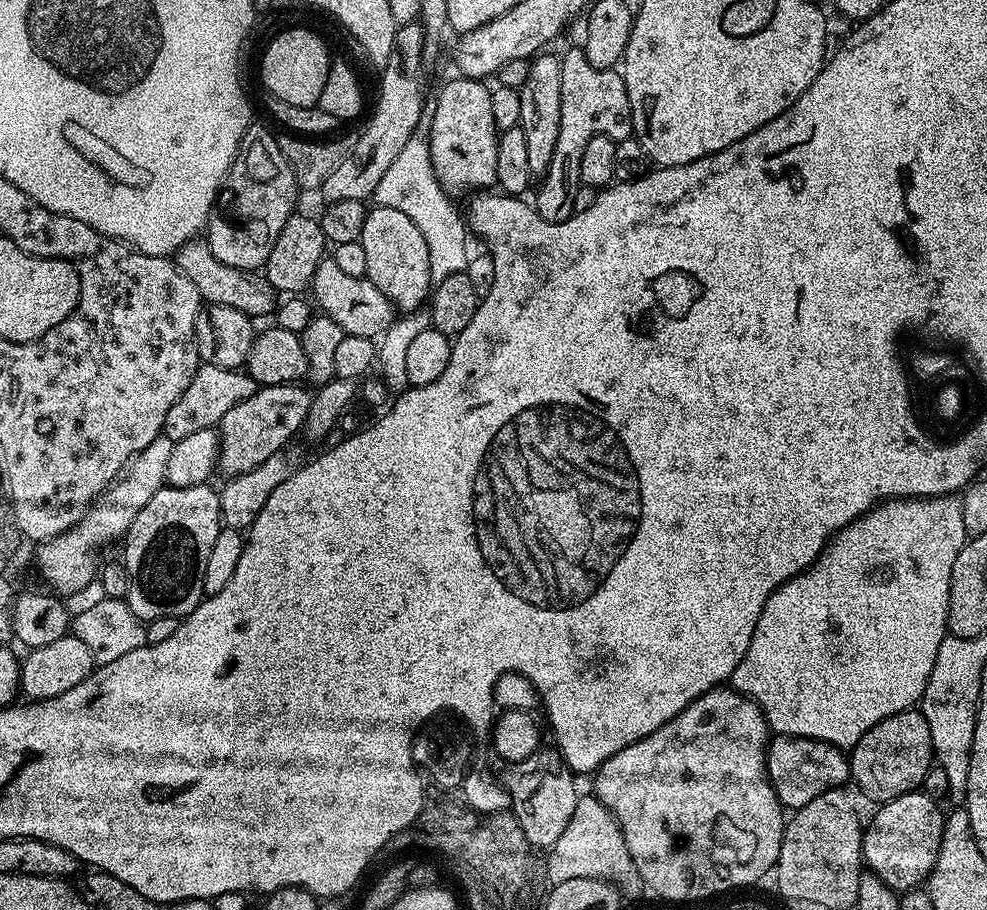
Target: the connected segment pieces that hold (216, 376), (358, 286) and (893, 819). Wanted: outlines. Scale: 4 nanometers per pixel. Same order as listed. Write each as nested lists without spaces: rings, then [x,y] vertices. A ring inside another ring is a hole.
[[[201,363],[194,378],[190,378],[190,386],[186,386],[186,390],[182,390],[182,394],[174,401],[174,406],[170,406],[162,434],[168,441],[175,442],[198,430],[216,428],[220,420],[226,418],[226,413],[234,410],[238,402],[246,402],[246,398],[255,394],[257,387],[256,379],[249,376],[247,371]]]
[[[330,258],[321,260],[318,270],[314,270],[314,278],[310,285],[311,292],[315,307],[323,315],[338,322],[338,326],[349,336],[379,337],[394,319],[391,302],[382,295],[378,286],[374,286],[374,282],[363,276],[354,278],[346,274],[338,267],[338,262]]]
[[[917,790],[883,801],[871,813],[864,829],[862,860],[871,872],[898,894],[921,887],[934,870],[934,862],[938,862],[945,818],[940,807],[937,801]]]

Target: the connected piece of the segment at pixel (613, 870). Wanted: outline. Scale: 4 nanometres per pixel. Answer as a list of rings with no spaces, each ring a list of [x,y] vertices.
[[[577,795],[574,814],[551,848],[547,849],[548,876],[552,884],[570,882],[570,878],[594,878],[603,880],[625,893],[641,891],[642,881],[634,862],[630,858],[630,850],[624,841],[618,822],[606,810],[606,806],[595,795]]]

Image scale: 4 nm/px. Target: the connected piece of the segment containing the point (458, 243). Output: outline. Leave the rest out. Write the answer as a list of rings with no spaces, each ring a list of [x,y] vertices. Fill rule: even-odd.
[[[424,122],[416,127],[410,142],[402,146],[402,154],[398,154],[398,158],[390,162],[386,174],[382,174],[382,182],[378,182],[374,200],[381,208],[402,210],[402,214],[406,214],[406,218],[410,218],[410,222],[418,226],[418,231],[422,233],[422,238],[426,238],[426,246],[430,250],[430,274],[433,281],[437,281],[467,269],[470,232],[466,227],[465,217],[452,206],[453,199],[441,187],[433,172],[428,130],[429,125]]]

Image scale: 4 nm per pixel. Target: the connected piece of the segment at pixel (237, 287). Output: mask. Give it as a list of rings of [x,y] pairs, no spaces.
[[[193,238],[181,245],[174,253],[174,263],[183,276],[194,282],[201,301],[208,304],[230,306],[242,310],[250,318],[271,317],[278,307],[278,293],[268,279],[255,271],[243,272],[234,266],[226,266],[226,262],[218,262],[203,239]]]

